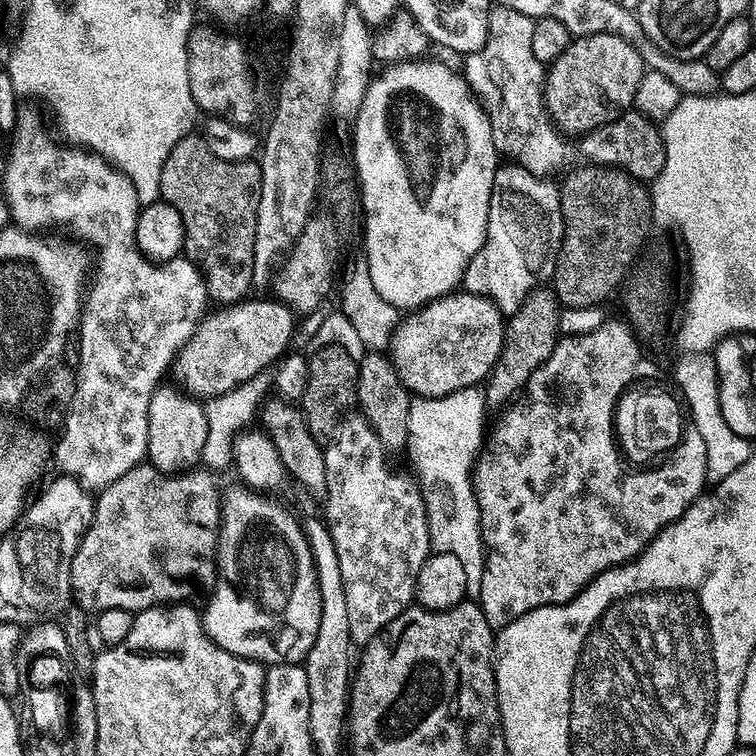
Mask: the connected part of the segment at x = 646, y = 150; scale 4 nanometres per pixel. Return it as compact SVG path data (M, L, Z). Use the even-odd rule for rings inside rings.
M629 110L609 124L603 124L592 132L579 137L580 152L589 164L599 164L601 168L617 168L627 176L641 182L651 182L661 172L664 161L663 139L653 121L645 119L640 112Z

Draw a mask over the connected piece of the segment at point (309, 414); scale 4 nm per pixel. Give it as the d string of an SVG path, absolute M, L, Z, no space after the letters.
M330 345L322 346L316 353L309 355L307 362L306 388L298 404L310 434L314 434L316 440L328 442L336 435L341 421L357 407L358 361L350 358L342 347Z

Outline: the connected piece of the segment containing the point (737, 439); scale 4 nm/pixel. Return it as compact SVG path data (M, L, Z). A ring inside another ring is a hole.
M693 353L685 355L684 360L676 364L676 376L674 383L684 395L684 401L690 406L690 414L694 418L694 426L698 426L698 434L702 434L702 442L706 442L706 470L708 480L719 482L725 480L754 450L754 444L747 436L734 434L726 426L726 418L722 418L722 406L720 405L720 379L716 369L716 357L707 353Z

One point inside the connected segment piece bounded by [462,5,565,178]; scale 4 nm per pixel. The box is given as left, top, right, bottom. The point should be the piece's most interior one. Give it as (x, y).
(504, 77)

